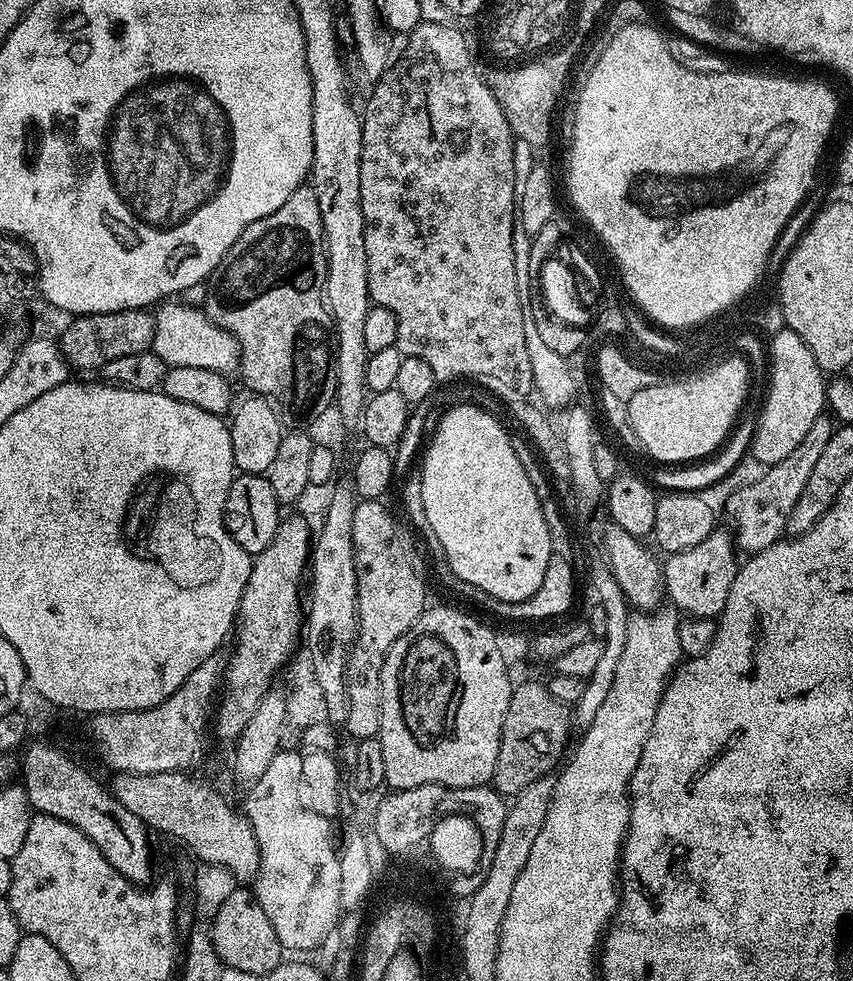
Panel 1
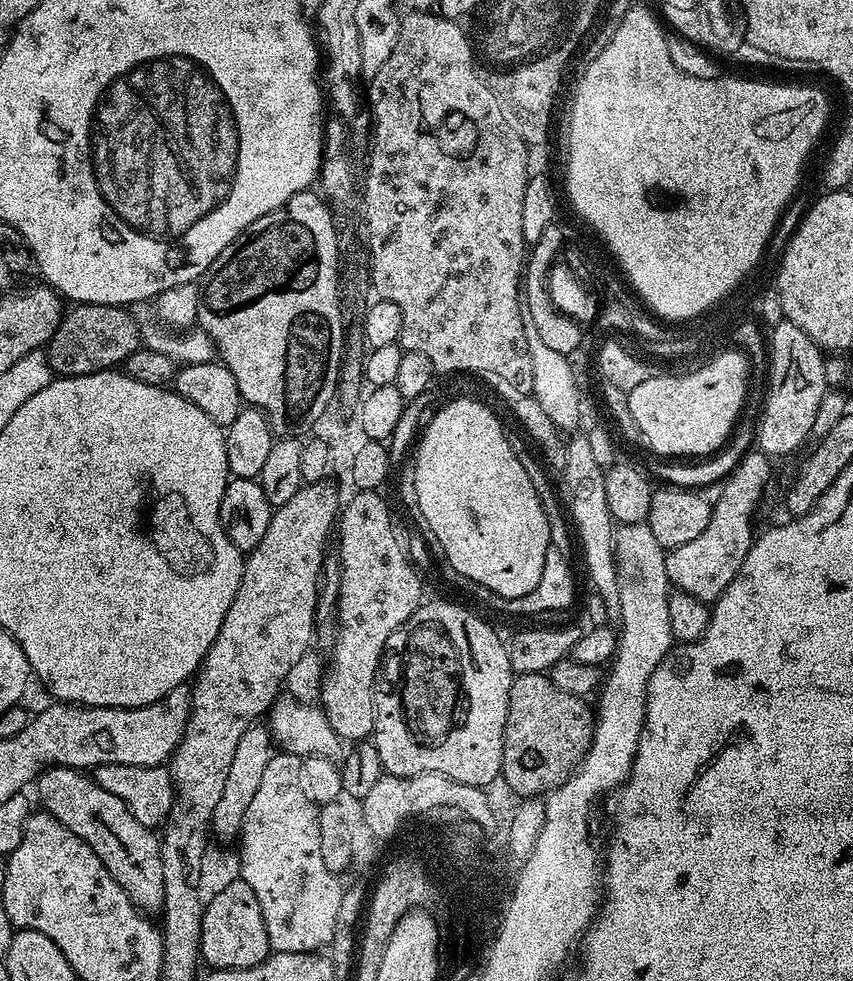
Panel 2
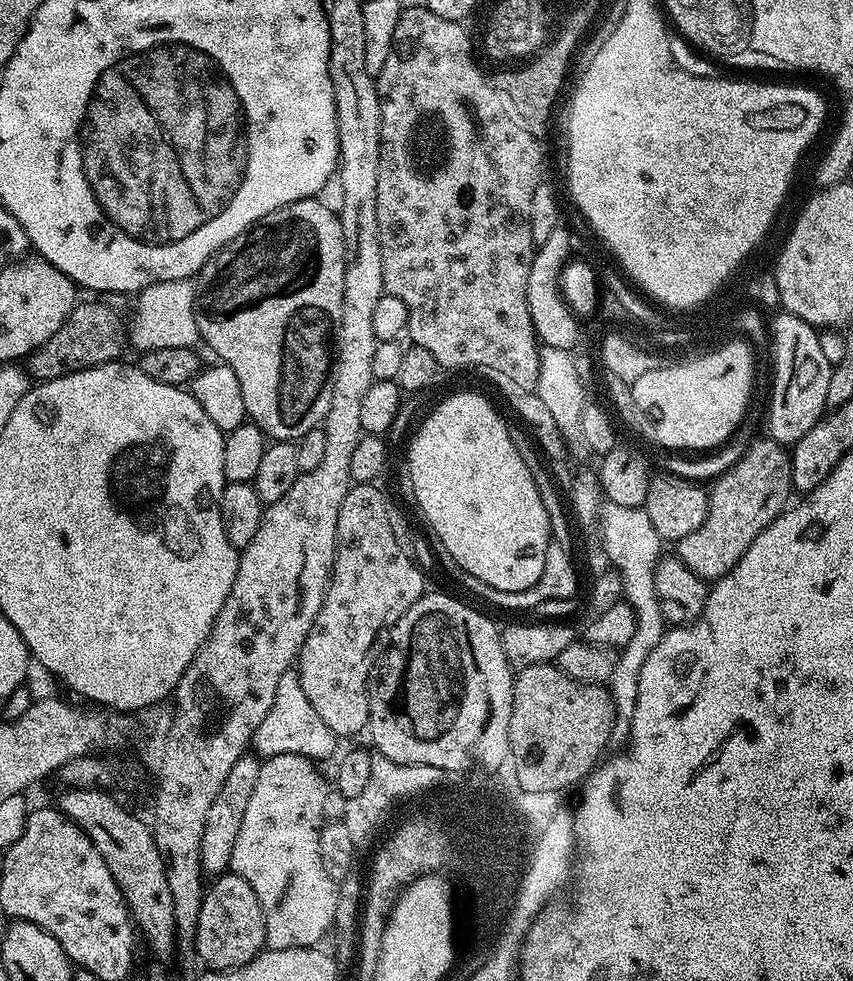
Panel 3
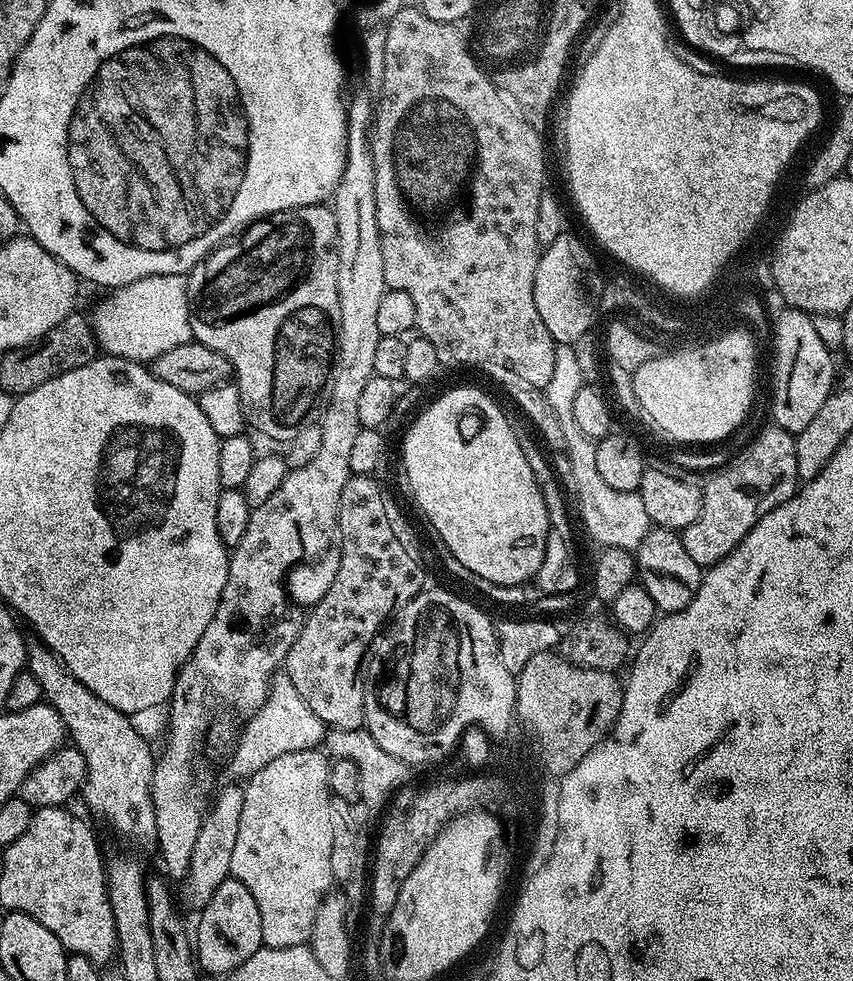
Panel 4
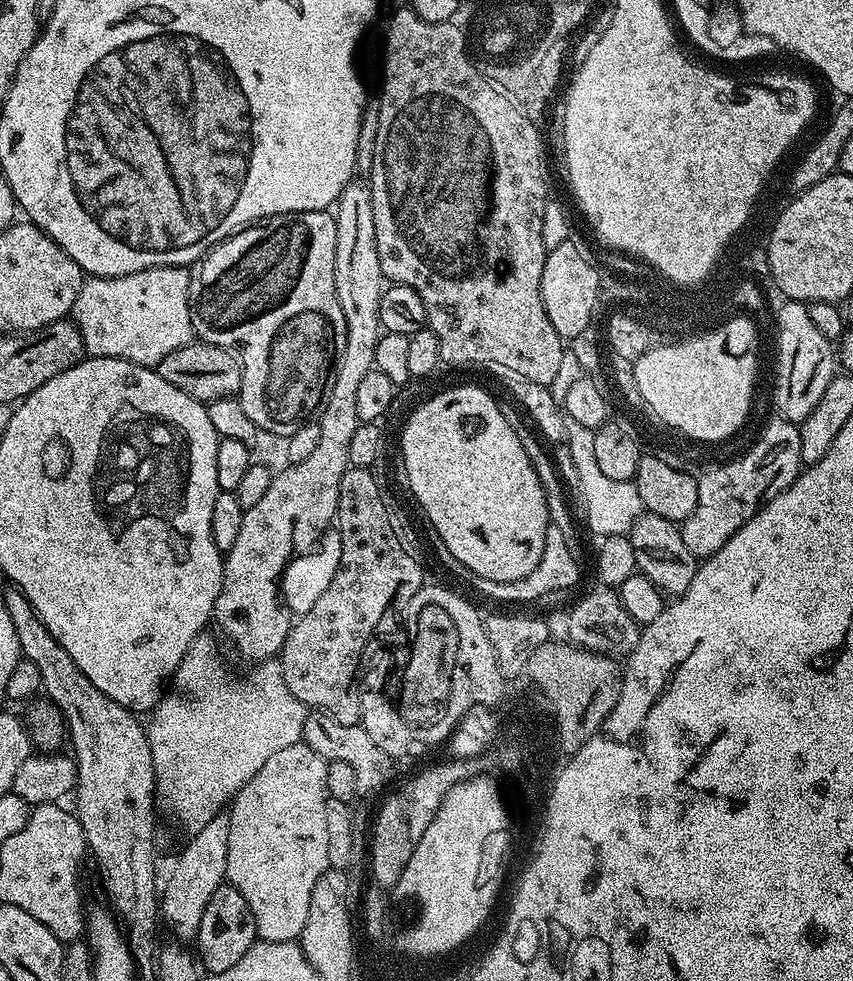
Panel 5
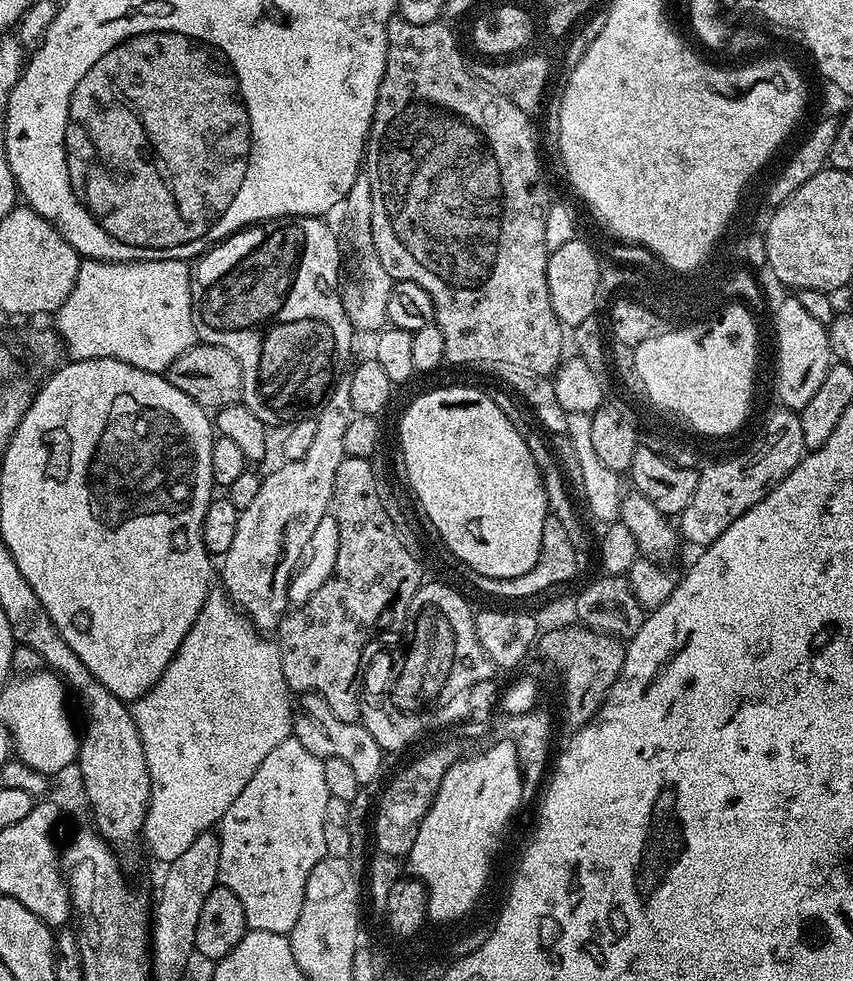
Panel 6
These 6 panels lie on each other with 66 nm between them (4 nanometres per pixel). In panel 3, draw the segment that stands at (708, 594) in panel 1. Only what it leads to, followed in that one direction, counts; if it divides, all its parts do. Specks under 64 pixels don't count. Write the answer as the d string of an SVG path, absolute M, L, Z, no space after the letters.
M771 438L763 439L753 439L743 458L733 468L715 477L713 488L708 492L706 522L675 545L675 555L700 580L715 582L734 570L742 554L750 550L750 542L754 542L754 538L758 538L758 534L785 511L788 495L793 495L789 449Z

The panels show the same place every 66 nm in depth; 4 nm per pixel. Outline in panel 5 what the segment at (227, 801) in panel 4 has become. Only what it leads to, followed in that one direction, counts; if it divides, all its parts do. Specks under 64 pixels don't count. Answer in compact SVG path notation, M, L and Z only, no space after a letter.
M221 814L210 818L202 830L191 833L187 837L188 845L180 852L168 881L163 881L162 895L158 900L158 912L168 923L175 939L180 942L195 941L198 926L202 922L202 914L206 911L206 902L218 886L225 883L226 850L230 850L230 818L228 814Z

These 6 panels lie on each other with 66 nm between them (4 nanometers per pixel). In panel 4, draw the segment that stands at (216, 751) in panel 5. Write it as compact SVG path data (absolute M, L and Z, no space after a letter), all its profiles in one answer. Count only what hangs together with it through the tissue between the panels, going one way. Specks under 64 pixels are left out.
M278 671L272 676L272 685L268 691L266 702L260 709L243 721L238 733L238 739L231 749L232 772L241 778L254 775L266 762L274 762L274 758L282 758L282 754L294 754L298 750L319 749L326 735L326 726L302 702L302 694L290 682L290 674L286 671Z

